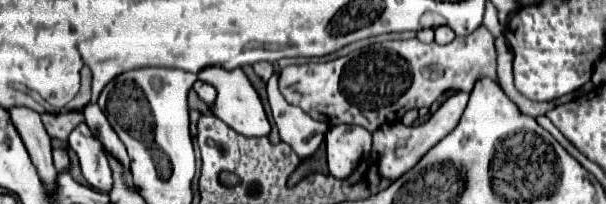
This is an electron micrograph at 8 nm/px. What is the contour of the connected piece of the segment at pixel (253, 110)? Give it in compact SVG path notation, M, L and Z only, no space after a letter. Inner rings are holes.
M209 66L199 72L199 80L215 86L215 90L217 90L217 100L213 104L213 114L217 118L221 118L227 126L231 126L235 132L239 132L243 136L269 136L271 126L265 116L259 94L255 92L255 88L251 86L249 78L243 74L241 68L225 70L219 66Z

